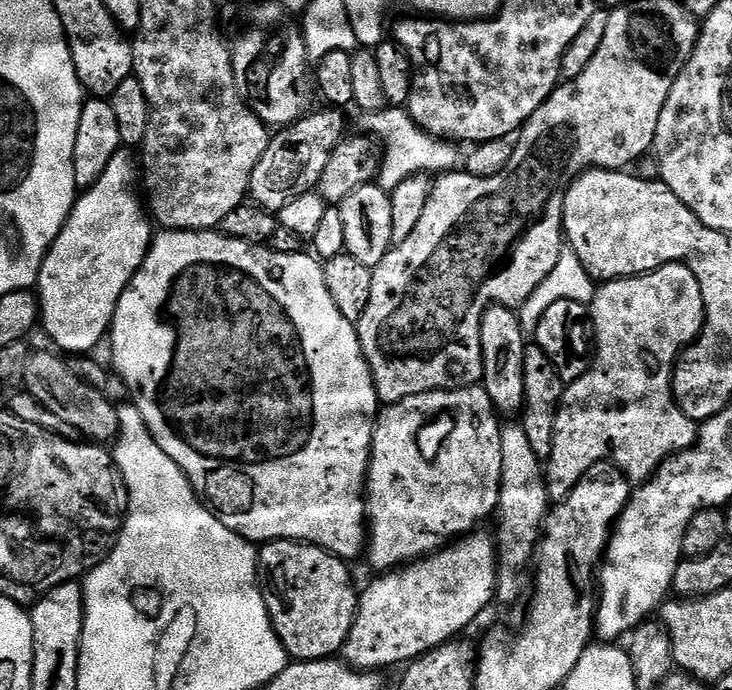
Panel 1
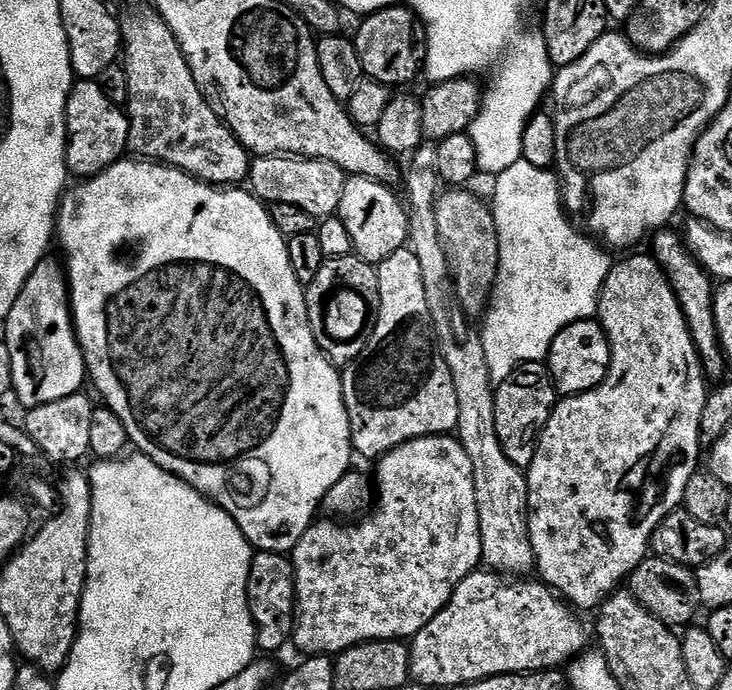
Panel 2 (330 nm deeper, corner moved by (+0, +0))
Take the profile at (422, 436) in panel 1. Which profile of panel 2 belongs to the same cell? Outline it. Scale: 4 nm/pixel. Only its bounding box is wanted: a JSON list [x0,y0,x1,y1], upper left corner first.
[290,435,484,658]

